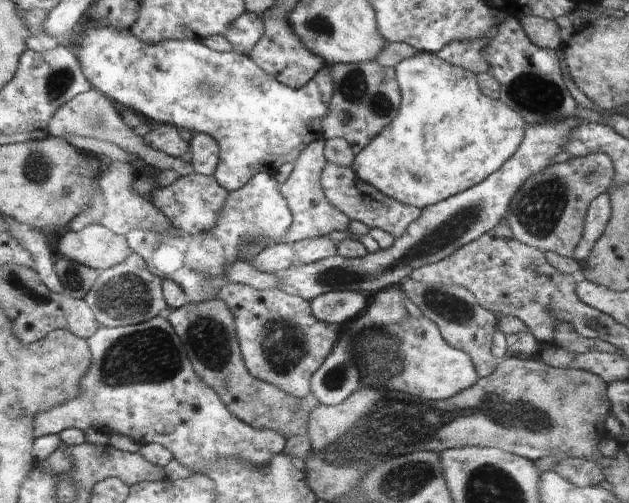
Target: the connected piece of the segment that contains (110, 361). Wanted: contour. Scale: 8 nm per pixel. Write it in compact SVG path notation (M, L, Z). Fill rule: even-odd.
M164 315L155 316L137 325L124 325L114 328L99 326L98 330L96 330L90 338L87 338L87 343L90 348L92 360L90 360L90 366L88 366L86 374L82 376L82 386L78 386L80 396L76 396L76 398L72 398L72 400L66 400L62 406L54 406L52 410L46 410L45 413L38 414L36 434L39 437L59 435L67 428L78 428L81 431L86 430L86 428L94 428L94 430L100 430L100 432L104 432L106 435L122 434L122 436L128 436L130 440L134 440L134 442L138 442L140 445L148 443L162 444L162 446L165 446L172 452L174 459L182 465L192 466L198 473L202 473L203 470L210 468L213 464L221 463L224 458L226 458L226 460L228 460L228 458L242 460L242 462L248 462L250 466L270 466L268 461L271 461L276 454L282 452L287 437L283 437L282 434L278 434L278 432L274 432L274 430L256 430L254 427L241 421L226 408L226 404L222 402L218 394L216 394L206 382L202 382L202 378L194 372L194 368L192 368L192 364L190 364L190 360L188 360L186 356L186 350L184 350L180 337L176 334L170 322L165 319Z

